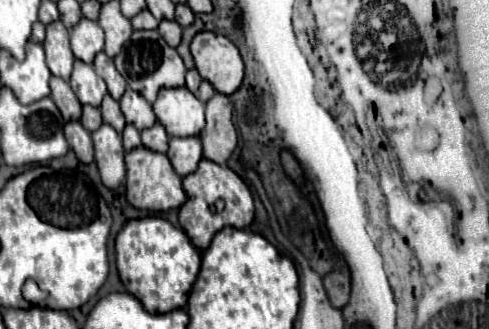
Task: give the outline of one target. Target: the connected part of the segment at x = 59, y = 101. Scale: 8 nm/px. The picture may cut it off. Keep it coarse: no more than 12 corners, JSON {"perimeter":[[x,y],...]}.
{"perimeter":[[51,77],[51,99],[65,121],[81,119],[81,103],[67,81]]}

